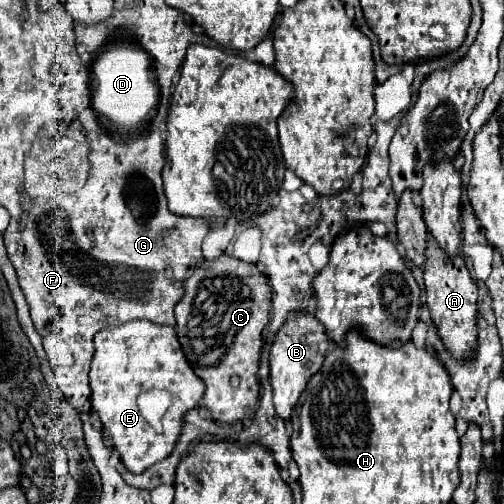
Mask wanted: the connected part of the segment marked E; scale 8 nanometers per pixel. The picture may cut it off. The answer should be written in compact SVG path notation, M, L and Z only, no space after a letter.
M130 321L120 327L102 329L100 335L94 337L94 345L96 353L90 369L92 409L98 413L104 429L110 433L110 439L114 441L114 447L120 453L126 469L132 473L142 473L174 451L186 413L198 407L204 395L204 381L192 371L192 367L188 367L174 327L148 321Z

